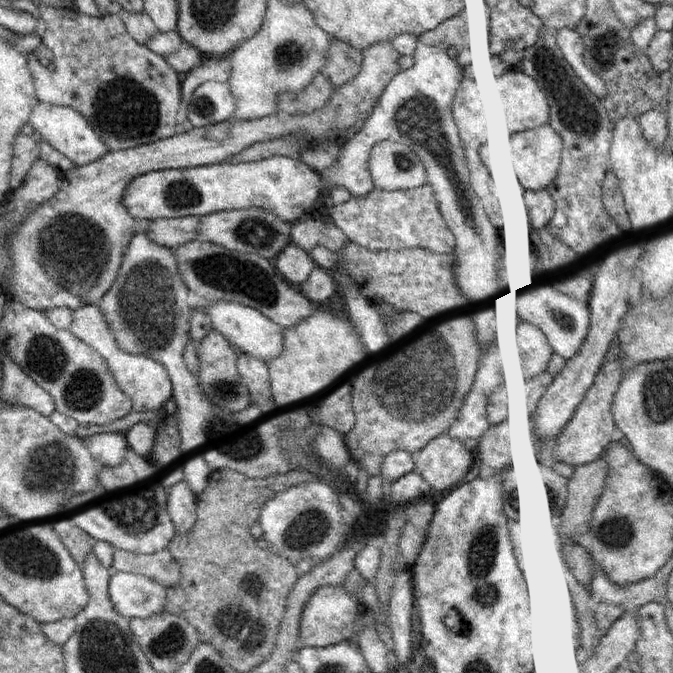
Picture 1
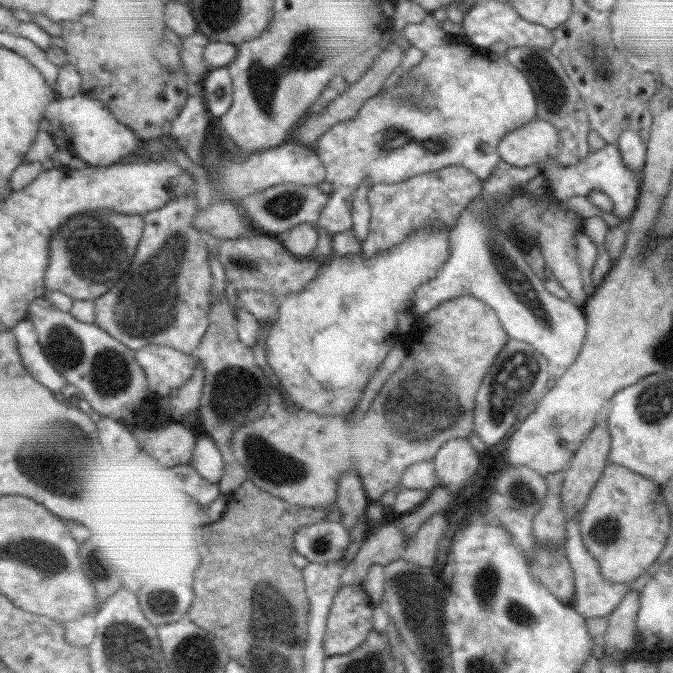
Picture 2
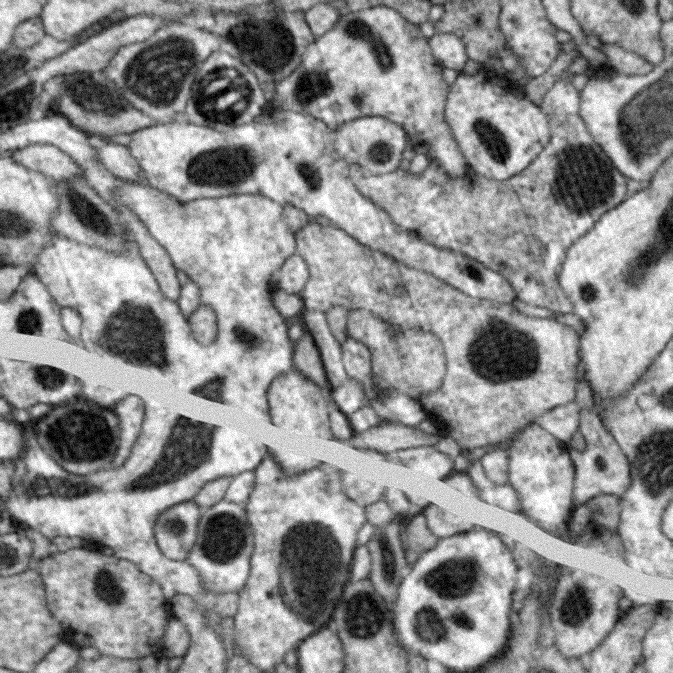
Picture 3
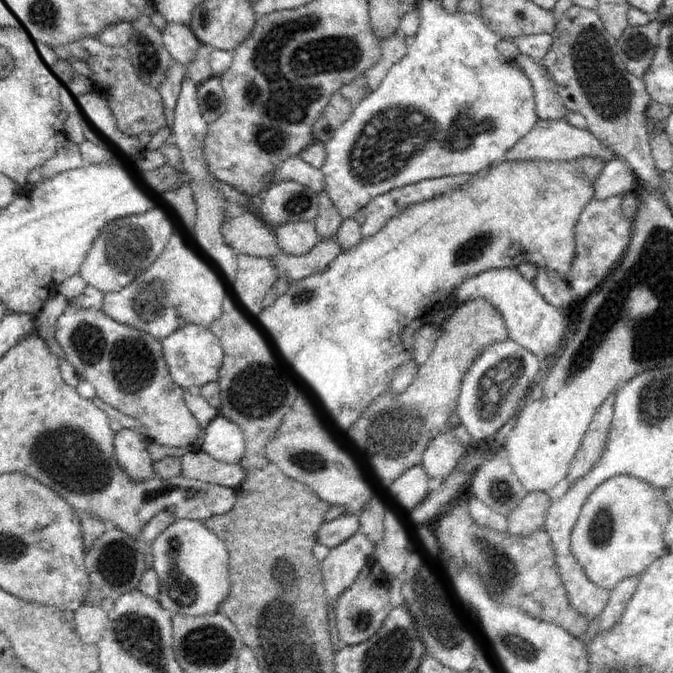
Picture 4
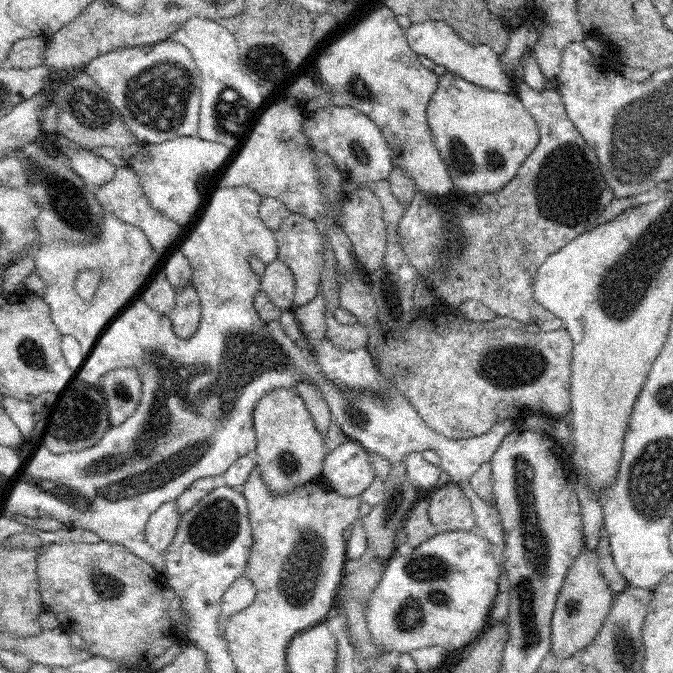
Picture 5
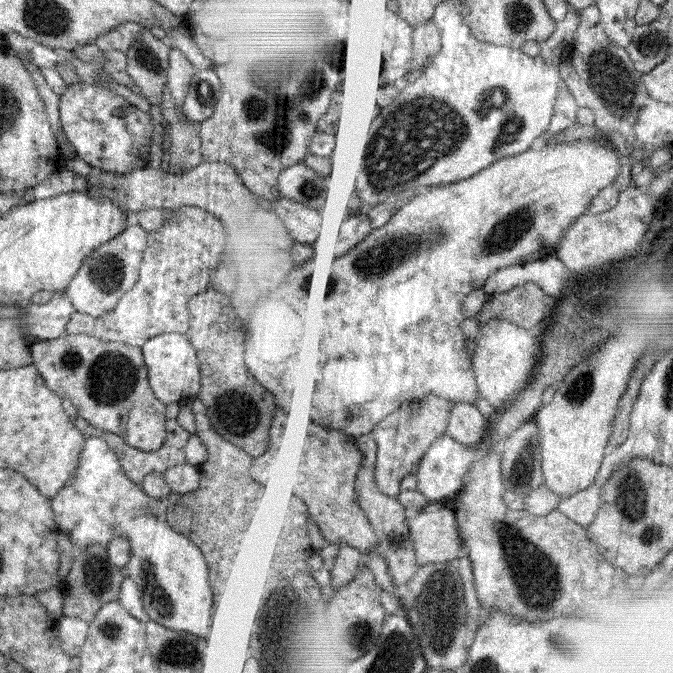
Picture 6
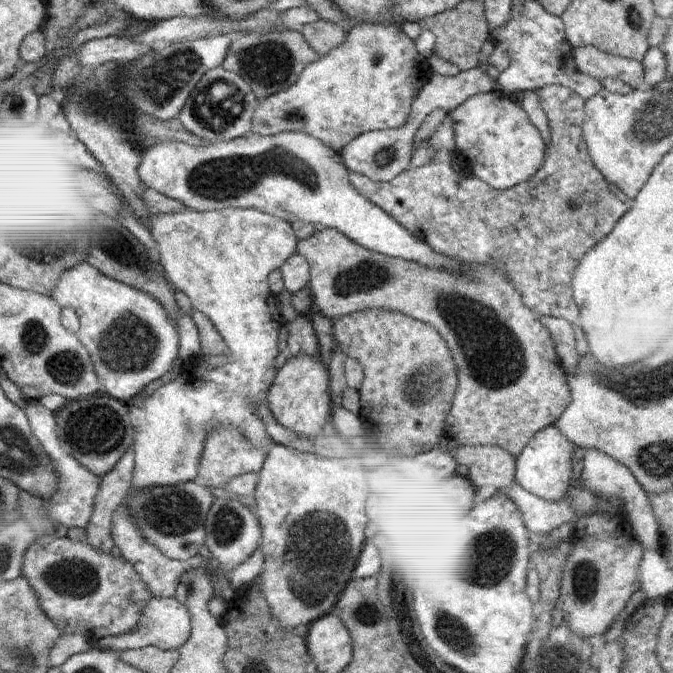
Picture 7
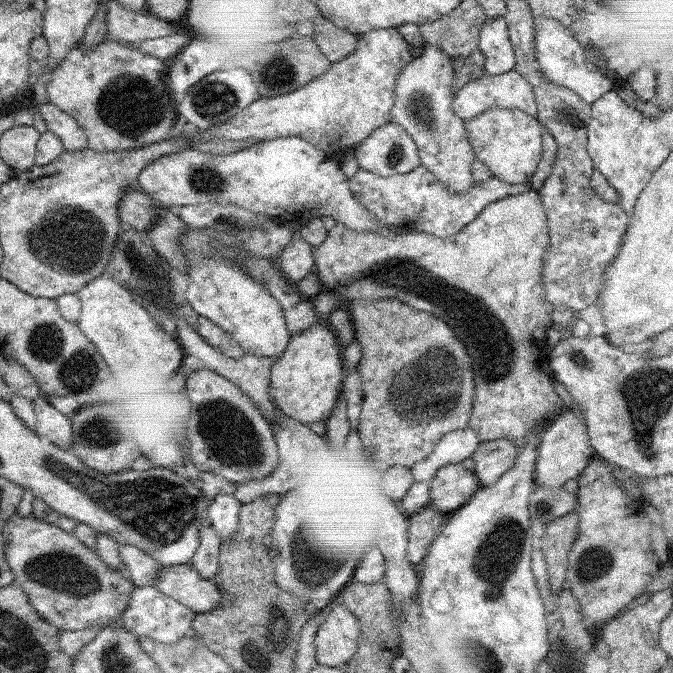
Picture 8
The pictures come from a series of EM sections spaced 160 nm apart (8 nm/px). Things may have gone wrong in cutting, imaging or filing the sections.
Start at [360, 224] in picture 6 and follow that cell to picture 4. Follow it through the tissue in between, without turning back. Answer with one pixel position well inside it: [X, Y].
[324, 253]

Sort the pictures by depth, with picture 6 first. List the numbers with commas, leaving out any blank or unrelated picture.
6, 4, 2, 1, 8, 7, 3, 5

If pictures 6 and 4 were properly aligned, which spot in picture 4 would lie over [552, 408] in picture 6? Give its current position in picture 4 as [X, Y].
[532, 414]

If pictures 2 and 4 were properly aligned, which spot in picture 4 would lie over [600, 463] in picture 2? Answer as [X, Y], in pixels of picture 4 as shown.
[589, 471]

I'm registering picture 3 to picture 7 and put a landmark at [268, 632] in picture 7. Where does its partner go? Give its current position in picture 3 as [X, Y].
[266, 639]

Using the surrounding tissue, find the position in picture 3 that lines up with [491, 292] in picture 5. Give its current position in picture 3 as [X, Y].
[499, 284]

